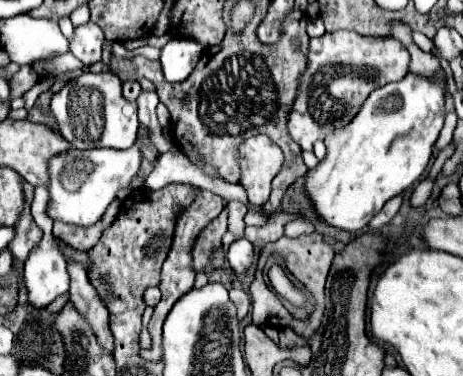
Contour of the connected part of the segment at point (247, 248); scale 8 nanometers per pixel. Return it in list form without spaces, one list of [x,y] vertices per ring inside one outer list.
[[[245,238],[235,240],[235,242],[229,246],[227,260],[229,260],[231,268],[233,268],[237,274],[245,274],[245,272],[249,270],[249,266],[253,264],[253,260],[255,260],[253,244],[251,244],[249,240],[245,240]]]

